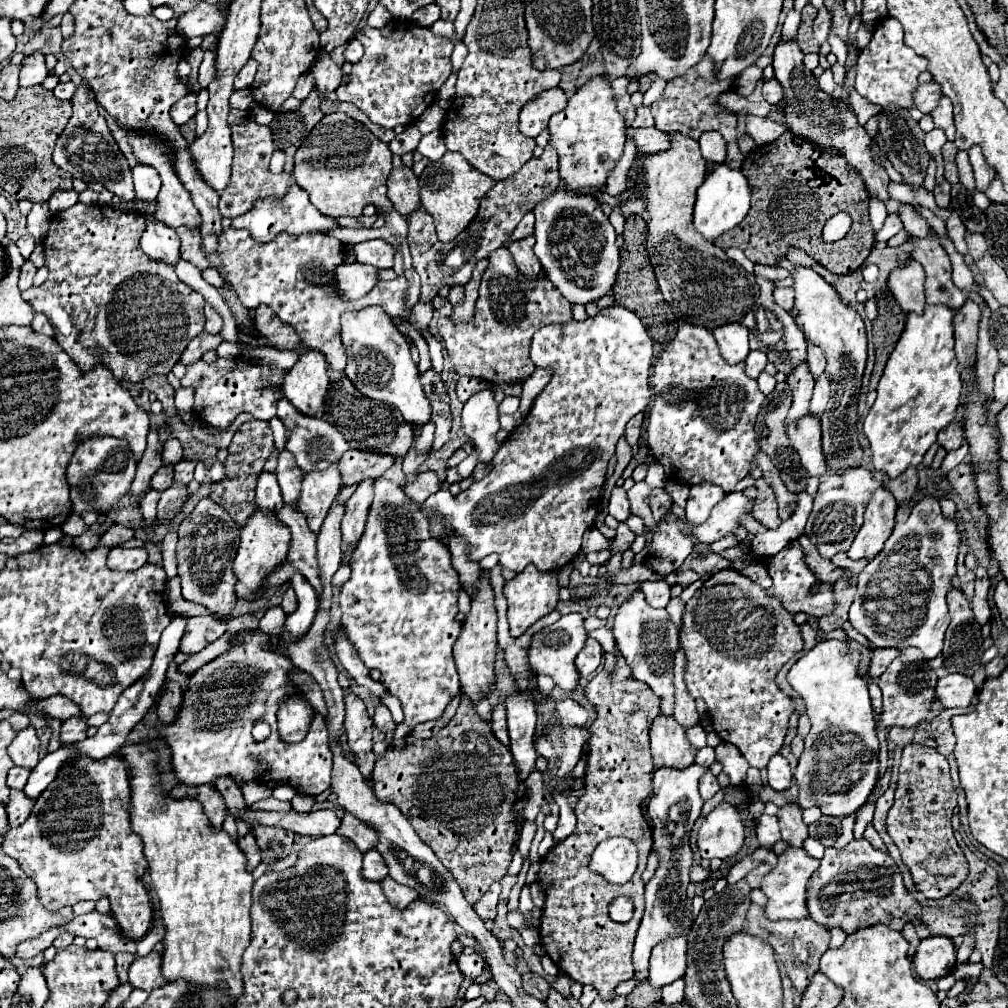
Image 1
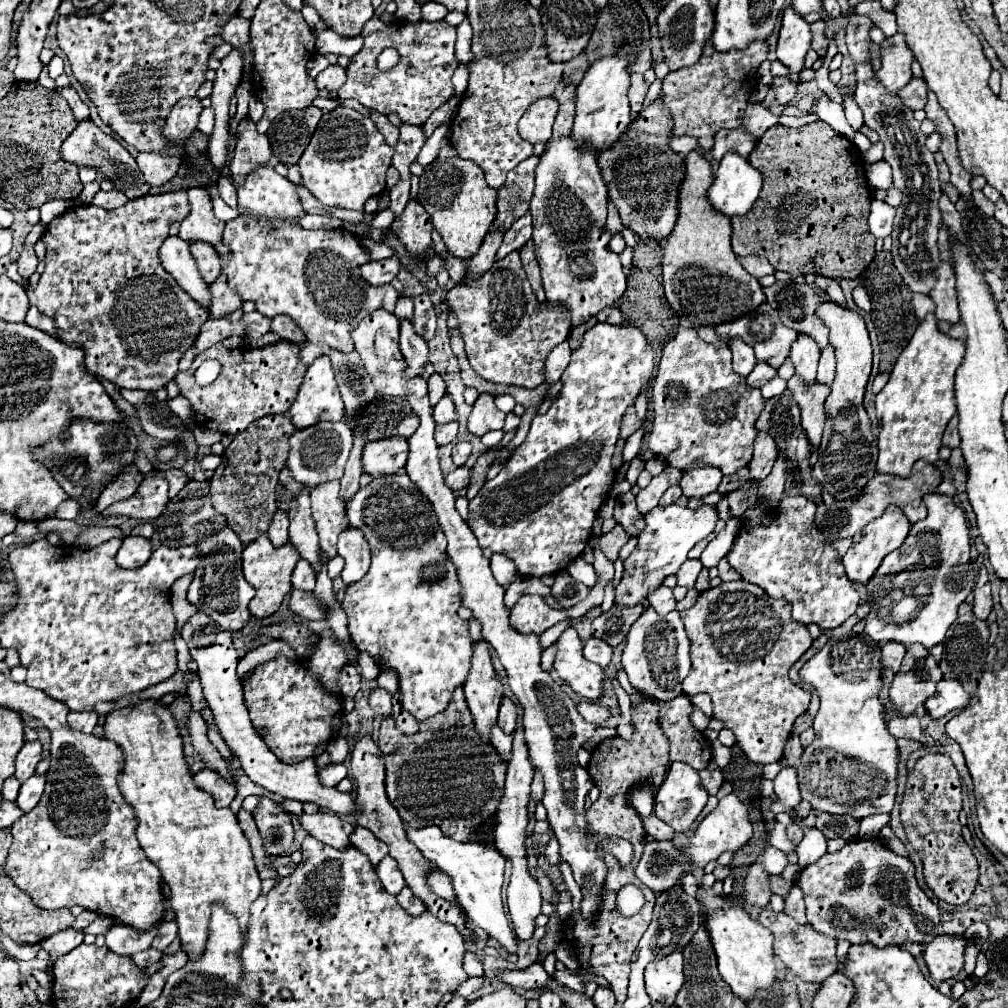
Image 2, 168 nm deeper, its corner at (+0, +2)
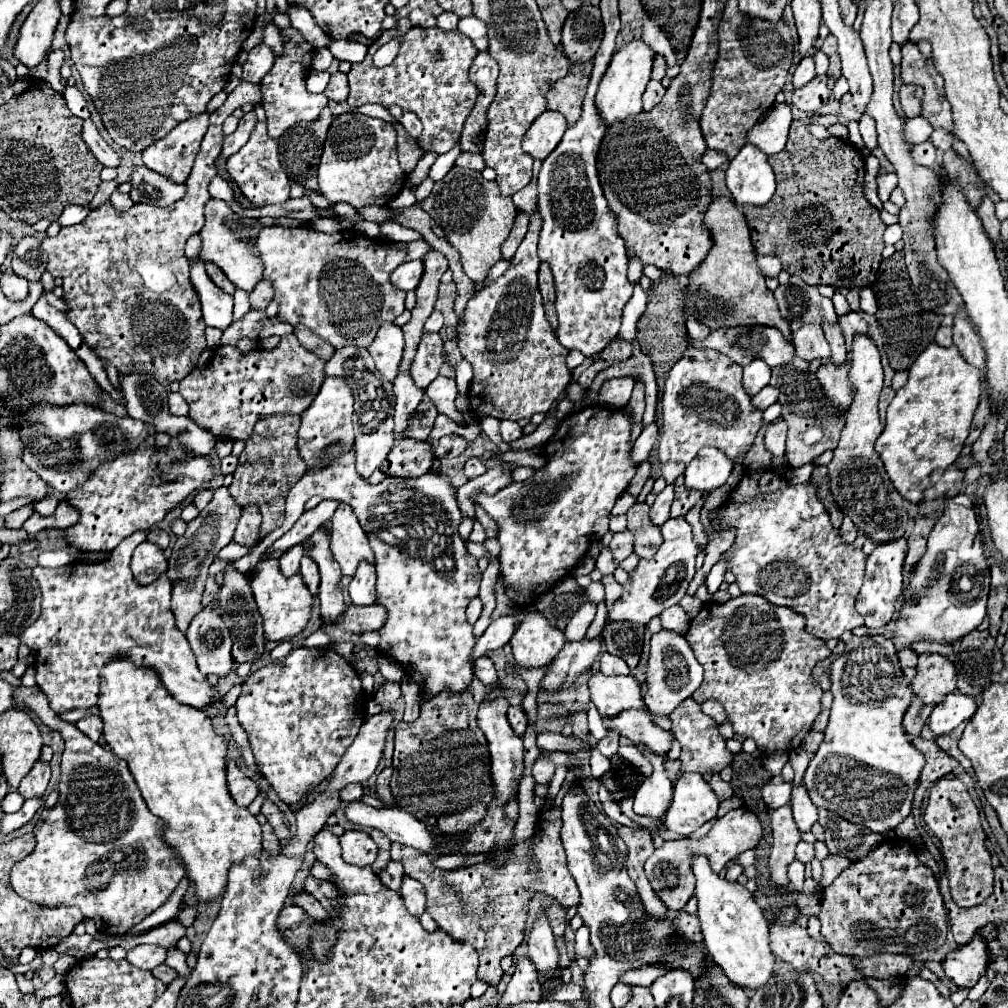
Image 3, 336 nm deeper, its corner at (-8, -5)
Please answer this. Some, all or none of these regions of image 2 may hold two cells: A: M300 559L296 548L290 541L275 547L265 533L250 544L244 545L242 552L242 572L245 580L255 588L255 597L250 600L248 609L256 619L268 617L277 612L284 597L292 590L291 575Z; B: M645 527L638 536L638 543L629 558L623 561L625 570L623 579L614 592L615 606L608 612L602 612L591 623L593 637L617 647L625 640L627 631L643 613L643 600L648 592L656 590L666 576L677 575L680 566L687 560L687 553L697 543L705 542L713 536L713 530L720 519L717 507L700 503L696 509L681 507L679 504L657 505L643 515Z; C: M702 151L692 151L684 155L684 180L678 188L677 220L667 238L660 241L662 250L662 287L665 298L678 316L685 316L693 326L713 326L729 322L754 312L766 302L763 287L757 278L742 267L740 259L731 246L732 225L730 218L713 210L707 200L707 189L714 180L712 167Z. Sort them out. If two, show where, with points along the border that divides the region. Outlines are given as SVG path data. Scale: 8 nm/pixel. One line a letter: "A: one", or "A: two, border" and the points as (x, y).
A: one
B: two, border (615, 604), (618, 603), (622, 606), (641, 604)
C: one

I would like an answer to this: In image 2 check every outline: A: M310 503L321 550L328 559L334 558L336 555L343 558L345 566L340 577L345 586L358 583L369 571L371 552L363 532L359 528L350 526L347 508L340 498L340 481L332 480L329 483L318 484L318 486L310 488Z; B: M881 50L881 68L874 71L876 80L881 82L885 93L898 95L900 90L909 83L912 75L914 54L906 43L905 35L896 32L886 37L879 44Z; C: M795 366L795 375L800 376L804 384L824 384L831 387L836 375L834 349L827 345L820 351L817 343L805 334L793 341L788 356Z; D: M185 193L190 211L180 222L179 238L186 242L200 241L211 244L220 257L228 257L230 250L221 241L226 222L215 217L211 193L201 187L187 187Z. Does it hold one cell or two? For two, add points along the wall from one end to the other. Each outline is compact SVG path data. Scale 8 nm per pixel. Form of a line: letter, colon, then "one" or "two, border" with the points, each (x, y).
A: two, border (349, 524), (338, 536), (336, 541), (337, 554)
B: one
C: two, border (821, 351), (815, 373), (816, 382)
D: one

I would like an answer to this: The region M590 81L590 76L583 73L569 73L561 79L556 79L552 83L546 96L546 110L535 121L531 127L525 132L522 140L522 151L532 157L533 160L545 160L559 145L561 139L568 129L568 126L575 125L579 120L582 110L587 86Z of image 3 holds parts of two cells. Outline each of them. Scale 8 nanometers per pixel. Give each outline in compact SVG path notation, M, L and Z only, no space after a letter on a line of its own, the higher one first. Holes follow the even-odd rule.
M569 73L552 83L546 96L546 110L565 116L567 126L579 120L590 76L583 73Z
M545 110L525 132L522 151L533 160L545 160L559 145L568 129L565 116L559 112Z

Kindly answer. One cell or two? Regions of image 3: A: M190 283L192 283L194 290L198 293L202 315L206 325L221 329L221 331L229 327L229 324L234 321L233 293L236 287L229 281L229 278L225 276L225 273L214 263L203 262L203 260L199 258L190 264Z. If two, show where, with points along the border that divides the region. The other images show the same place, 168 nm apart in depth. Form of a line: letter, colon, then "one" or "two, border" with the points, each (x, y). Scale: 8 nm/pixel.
A: two, border (204, 262), (206, 274), (220, 288), (232, 295)

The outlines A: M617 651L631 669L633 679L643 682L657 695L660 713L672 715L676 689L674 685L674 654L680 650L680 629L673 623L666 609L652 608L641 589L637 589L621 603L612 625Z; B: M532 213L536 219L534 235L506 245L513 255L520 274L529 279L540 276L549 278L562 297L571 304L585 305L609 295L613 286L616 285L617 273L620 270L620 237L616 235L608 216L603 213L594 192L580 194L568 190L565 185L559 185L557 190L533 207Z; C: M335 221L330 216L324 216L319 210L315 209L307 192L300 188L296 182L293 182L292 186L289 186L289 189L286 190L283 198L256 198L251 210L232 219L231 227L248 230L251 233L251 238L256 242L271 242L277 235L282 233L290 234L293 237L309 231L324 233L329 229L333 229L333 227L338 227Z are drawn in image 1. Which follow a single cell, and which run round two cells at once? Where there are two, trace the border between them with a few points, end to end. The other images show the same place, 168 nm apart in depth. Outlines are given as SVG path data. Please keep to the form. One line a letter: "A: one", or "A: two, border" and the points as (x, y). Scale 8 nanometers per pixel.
A: one
B: two, border (534, 235), (533, 252), (540, 264), (543, 275)
C: one

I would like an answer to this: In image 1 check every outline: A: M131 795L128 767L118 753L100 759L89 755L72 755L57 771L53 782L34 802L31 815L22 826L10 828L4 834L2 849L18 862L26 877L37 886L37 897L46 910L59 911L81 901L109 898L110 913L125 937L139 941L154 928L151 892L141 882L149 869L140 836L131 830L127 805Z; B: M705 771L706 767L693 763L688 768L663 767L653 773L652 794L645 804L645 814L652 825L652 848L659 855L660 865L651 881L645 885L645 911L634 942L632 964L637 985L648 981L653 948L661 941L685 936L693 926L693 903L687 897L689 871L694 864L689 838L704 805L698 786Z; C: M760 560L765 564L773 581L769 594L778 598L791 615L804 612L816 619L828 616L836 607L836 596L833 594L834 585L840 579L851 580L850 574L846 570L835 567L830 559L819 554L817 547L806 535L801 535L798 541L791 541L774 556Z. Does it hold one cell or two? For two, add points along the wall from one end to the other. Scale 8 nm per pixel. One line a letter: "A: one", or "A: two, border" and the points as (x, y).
A: one
B: one
C: two, border (798, 541), (802, 547), (804, 559), (808, 567), (821, 579), (834, 584)

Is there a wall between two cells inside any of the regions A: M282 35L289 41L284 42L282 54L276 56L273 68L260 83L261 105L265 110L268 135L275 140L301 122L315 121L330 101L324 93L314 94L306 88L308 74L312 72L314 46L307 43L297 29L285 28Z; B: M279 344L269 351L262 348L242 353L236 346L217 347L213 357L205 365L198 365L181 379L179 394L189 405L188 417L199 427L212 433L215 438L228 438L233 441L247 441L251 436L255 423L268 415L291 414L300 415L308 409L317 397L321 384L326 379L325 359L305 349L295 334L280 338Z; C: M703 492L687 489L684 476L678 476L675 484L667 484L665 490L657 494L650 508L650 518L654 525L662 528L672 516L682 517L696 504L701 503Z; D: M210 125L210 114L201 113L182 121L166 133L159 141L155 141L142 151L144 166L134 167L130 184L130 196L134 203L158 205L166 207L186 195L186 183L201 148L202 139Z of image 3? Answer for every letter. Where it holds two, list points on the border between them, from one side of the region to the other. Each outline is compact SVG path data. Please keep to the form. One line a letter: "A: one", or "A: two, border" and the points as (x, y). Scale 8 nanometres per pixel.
A: one
B: one
C: two, border (674, 484), (673, 500), (669, 511), (672, 515)
D: two, border (143, 166), (163, 174), (174, 182), (181, 182), (183, 184)

